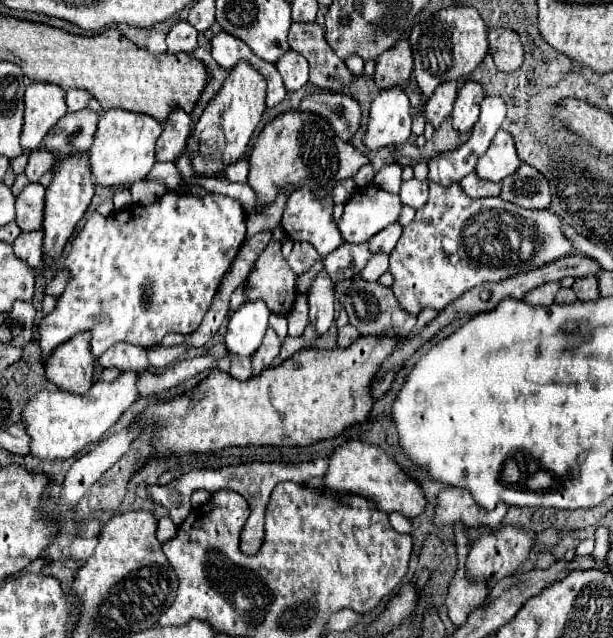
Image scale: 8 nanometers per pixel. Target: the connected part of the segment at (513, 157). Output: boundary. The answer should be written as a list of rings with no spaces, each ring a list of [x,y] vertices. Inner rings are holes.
[[[499,129],[495,139],[491,141],[489,149],[479,157],[475,173],[481,179],[499,183],[499,181],[503,181],[503,177],[511,175],[519,165],[521,165],[521,161],[517,157],[511,133],[507,133],[505,129]]]

